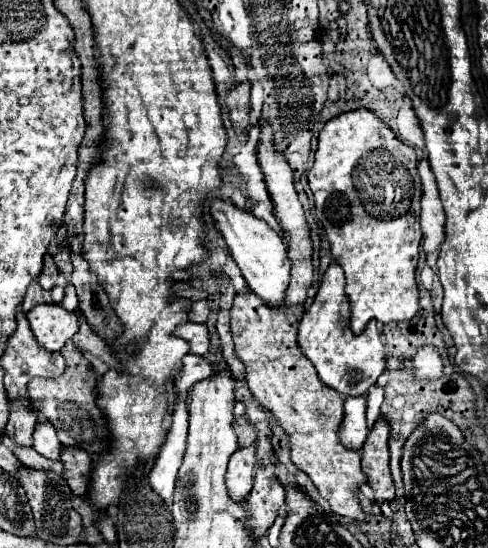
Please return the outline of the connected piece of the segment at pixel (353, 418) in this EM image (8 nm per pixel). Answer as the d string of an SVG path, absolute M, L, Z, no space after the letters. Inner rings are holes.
M348 397L344 403L344 419L338 431L338 437L346 449L360 451L366 437L366 399L364 397Z

